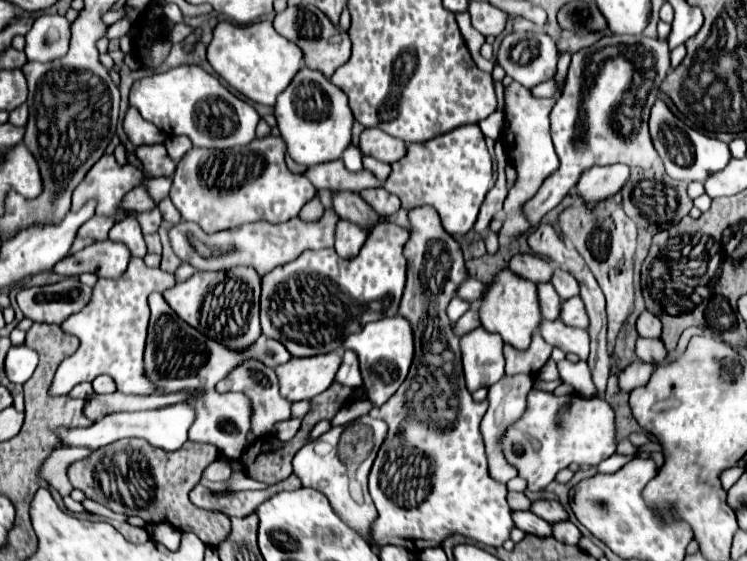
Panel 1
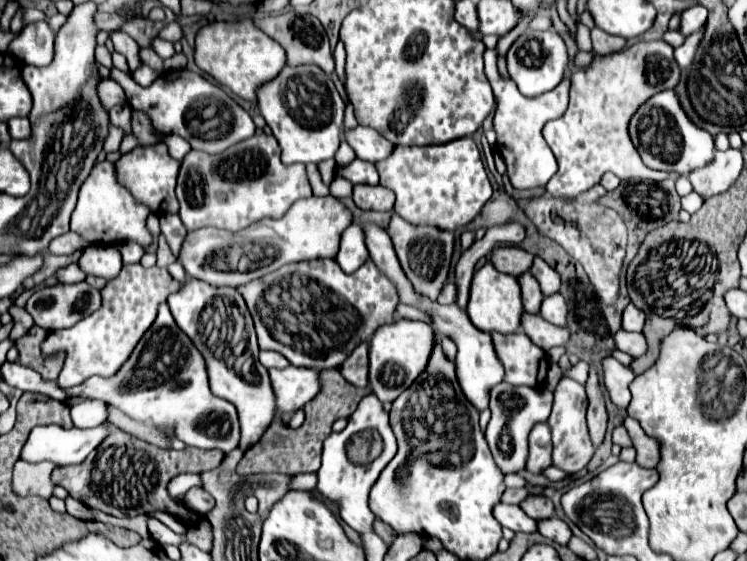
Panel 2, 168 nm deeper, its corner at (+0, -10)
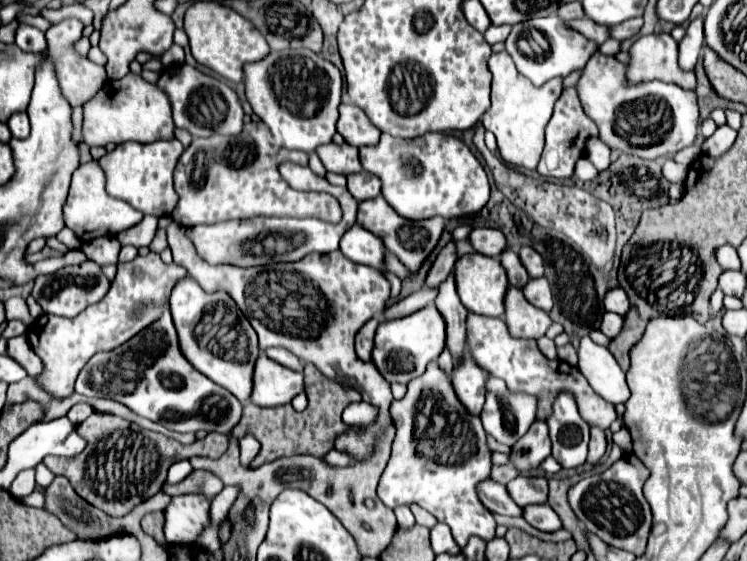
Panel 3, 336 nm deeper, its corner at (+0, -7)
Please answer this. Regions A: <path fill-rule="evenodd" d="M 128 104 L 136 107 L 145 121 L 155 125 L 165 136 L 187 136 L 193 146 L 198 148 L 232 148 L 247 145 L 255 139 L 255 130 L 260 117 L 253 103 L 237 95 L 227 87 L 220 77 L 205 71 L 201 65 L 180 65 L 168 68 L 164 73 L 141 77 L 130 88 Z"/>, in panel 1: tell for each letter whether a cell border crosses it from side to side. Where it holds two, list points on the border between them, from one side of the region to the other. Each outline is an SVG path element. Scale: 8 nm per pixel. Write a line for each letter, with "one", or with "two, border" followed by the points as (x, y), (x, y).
A: one

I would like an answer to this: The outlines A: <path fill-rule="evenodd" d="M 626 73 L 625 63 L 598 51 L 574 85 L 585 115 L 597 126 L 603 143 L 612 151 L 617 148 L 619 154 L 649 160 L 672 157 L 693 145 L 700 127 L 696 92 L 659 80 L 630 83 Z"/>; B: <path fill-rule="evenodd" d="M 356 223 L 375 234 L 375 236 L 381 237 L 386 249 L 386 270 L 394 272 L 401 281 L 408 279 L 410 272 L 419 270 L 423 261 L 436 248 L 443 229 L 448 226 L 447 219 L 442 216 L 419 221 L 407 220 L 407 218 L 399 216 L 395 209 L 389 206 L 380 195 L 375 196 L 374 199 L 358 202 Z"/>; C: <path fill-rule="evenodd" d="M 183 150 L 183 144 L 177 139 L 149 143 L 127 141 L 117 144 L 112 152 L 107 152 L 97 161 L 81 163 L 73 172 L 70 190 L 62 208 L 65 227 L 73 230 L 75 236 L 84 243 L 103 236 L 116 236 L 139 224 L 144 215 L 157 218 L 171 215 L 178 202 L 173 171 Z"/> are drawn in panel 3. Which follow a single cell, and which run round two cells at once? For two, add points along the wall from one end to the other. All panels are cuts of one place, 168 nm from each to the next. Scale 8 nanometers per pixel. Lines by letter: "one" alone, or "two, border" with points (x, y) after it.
A: one
B: two, border (386, 251), (390, 251), (410, 271)
C: two, border (96, 161), (103, 174), (104, 189), (111, 196), (123, 199), (143, 215)

